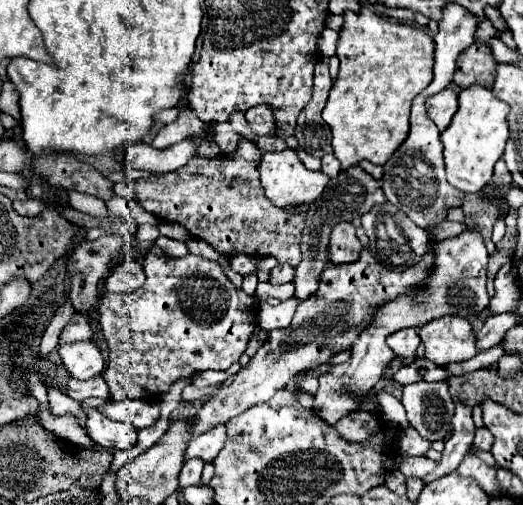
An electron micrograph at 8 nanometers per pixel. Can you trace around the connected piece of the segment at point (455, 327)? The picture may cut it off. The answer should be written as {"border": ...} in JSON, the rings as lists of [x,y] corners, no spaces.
{"border":[[[442,316],[418,328],[426,346],[426,360],[444,366],[464,362],[476,354],[476,338],[472,326],[460,316]]]}

